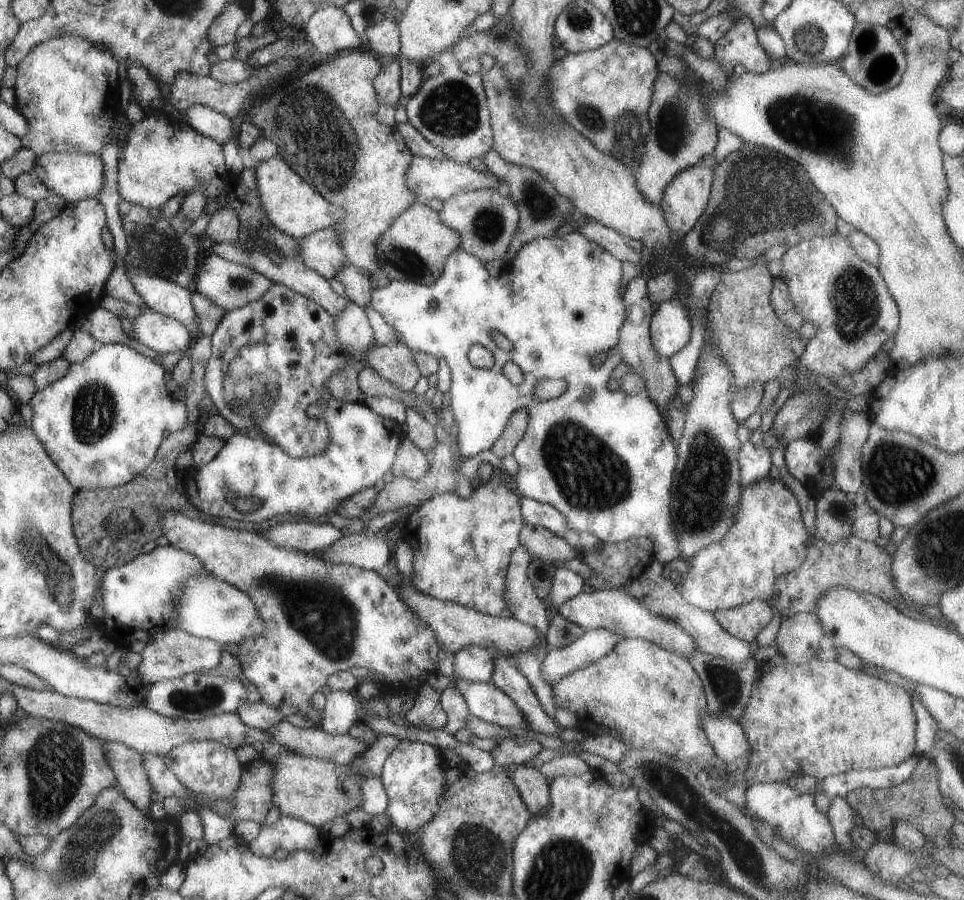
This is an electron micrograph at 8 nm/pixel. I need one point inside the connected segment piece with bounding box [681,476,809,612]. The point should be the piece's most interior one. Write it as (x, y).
(768, 538)

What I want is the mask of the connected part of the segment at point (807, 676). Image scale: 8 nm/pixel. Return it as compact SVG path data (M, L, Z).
M812 657L804 664L759 662L756 678L739 723L751 748L749 765L743 776L748 785L786 782L794 775L810 775L821 780L852 769L877 770L893 767L914 756L917 720L911 696L900 685L860 669L849 669L838 661Z

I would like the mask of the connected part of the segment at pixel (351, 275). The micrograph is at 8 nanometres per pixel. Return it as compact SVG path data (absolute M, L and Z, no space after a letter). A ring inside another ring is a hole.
M348 263L334 279L344 285L345 296L354 304L363 309L371 305L373 289L370 285L370 278L365 271Z

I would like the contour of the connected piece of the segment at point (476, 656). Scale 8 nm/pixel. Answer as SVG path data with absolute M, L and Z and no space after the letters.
M472 645L454 654L454 674L456 679L471 683L485 683L491 680L495 669L495 658L502 654L494 647Z

